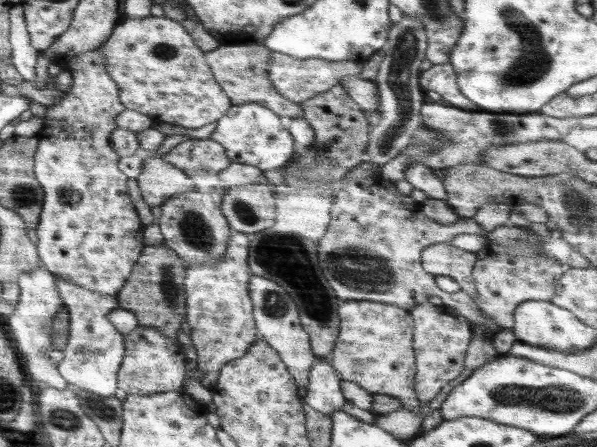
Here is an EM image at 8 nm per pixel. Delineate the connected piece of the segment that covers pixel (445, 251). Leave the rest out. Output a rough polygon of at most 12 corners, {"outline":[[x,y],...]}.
{"outline":[[446,242],[425,247],[426,273],[452,277],[476,298],[475,252]]}

